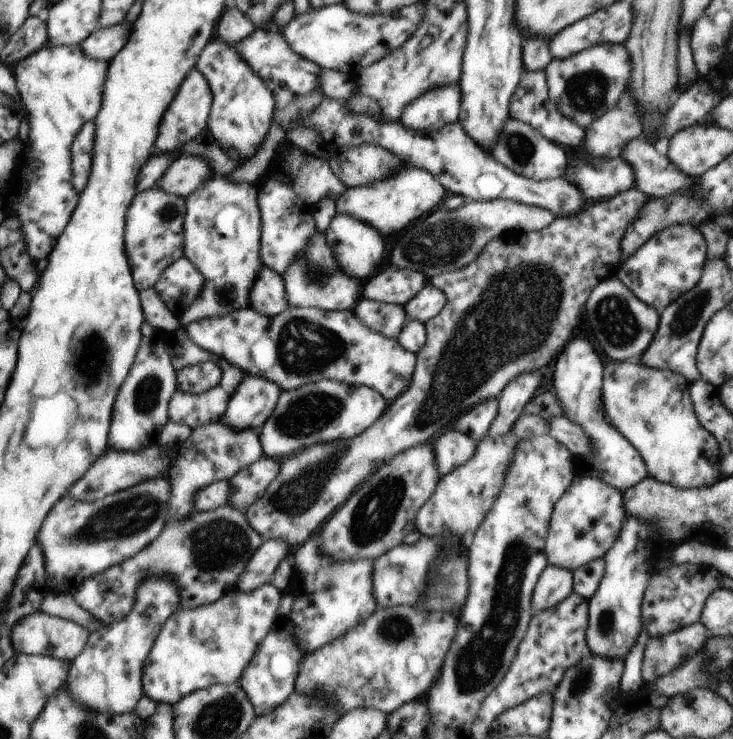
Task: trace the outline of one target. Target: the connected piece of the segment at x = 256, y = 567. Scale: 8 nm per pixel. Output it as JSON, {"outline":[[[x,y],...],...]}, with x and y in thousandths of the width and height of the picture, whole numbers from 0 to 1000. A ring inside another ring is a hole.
{"outline":[[[371,728],[363,731],[349,744],[336,766],[336,771],[327,777],[327,785],[322,788],[327,801],[344,801],[355,793],[360,793],[363,788],[368,788],[377,766],[387,758],[393,747],[390,733],[385,733],[382,728]]]}

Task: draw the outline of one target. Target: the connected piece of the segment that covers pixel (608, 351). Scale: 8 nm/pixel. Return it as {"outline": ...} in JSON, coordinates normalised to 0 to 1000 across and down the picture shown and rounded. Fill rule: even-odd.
{"outline":[[[840,373],[821,379],[808,392],[808,398],[799,409],[799,428],[802,428],[808,452],[819,468],[819,474],[829,484],[843,487],[843,490],[865,486],[868,482],[879,479],[881,471],[887,468],[889,457],[895,453],[900,434],[896,419],[879,411],[876,406],[865,403],[865,398]]]}

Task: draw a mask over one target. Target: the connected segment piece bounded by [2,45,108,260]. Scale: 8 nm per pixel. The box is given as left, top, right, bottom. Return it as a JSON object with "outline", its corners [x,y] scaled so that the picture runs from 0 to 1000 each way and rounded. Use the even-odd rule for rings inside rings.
{"outline":[[[65,61],[16,92],[35,154],[41,154],[41,171],[38,191],[27,200],[12,250],[3,260],[3,276],[35,311],[38,344],[46,352],[57,352],[71,341],[104,281],[106,263],[95,249],[95,198],[109,171],[128,162],[136,149],[145,95],[147,87],[115,76],[111,61]]]}

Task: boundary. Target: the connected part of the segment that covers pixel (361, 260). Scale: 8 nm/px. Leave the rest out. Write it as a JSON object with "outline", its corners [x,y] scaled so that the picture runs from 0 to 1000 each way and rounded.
{"outline":[[[458,288],[450,307],[443,314],[447,330],[458,341],[461,357],[467,357],[464,363],[469,363],[469,368],[475,368],[475,373],[486,373],[494,383],[497,379],[505,378],[508,368],[518,360],[518,355],[527,352],[527,330],[516,314],[518,314],[516,309],[502,306],[497,298],[488,298],[480,290],[465,288]]]}

